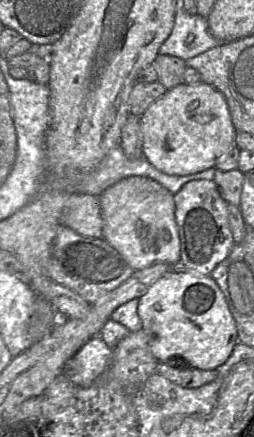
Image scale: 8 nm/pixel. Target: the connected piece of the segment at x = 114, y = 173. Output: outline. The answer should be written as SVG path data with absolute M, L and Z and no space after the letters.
M121 148L112 149L98 166L98 169L90 172L86 177L73 180L74 192L98 197L107 188L125 178L144 176L159 182L174 195L189 181L213 180L217 170L212 167L185 176L168 175L141 158L129 159Z

